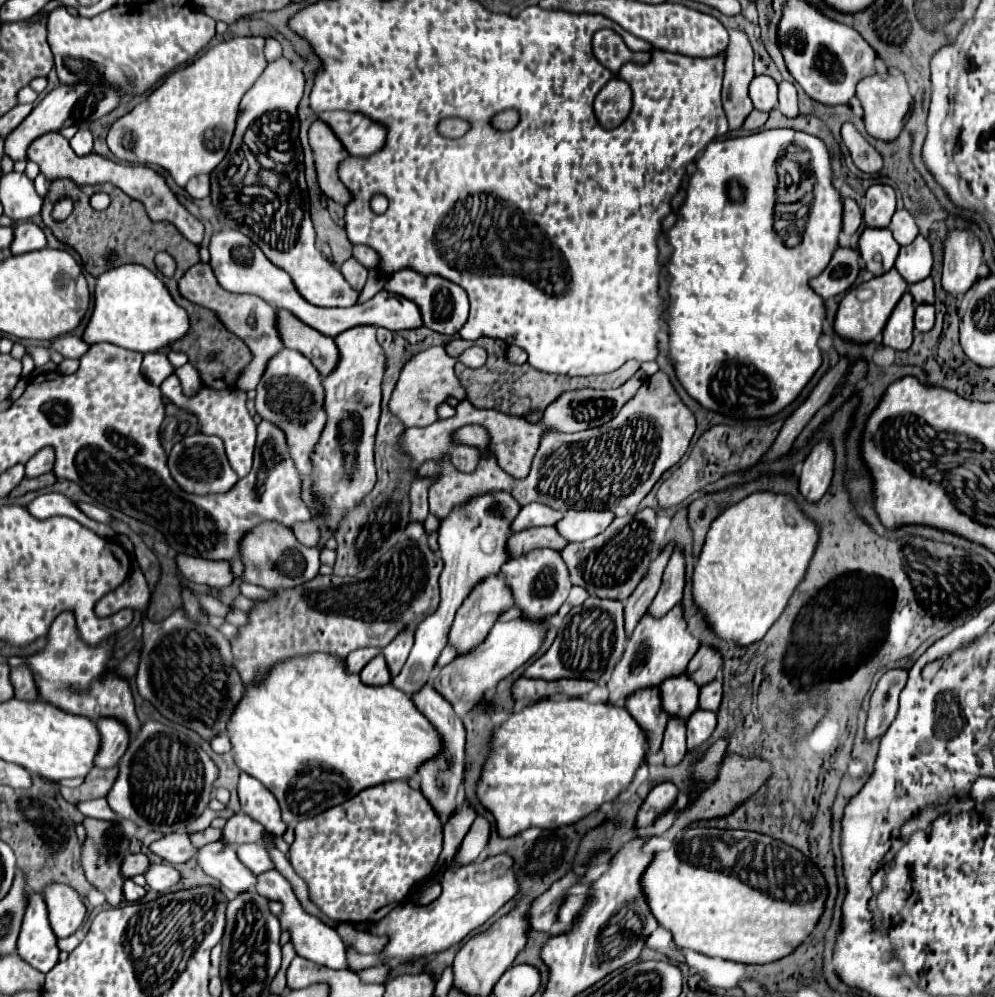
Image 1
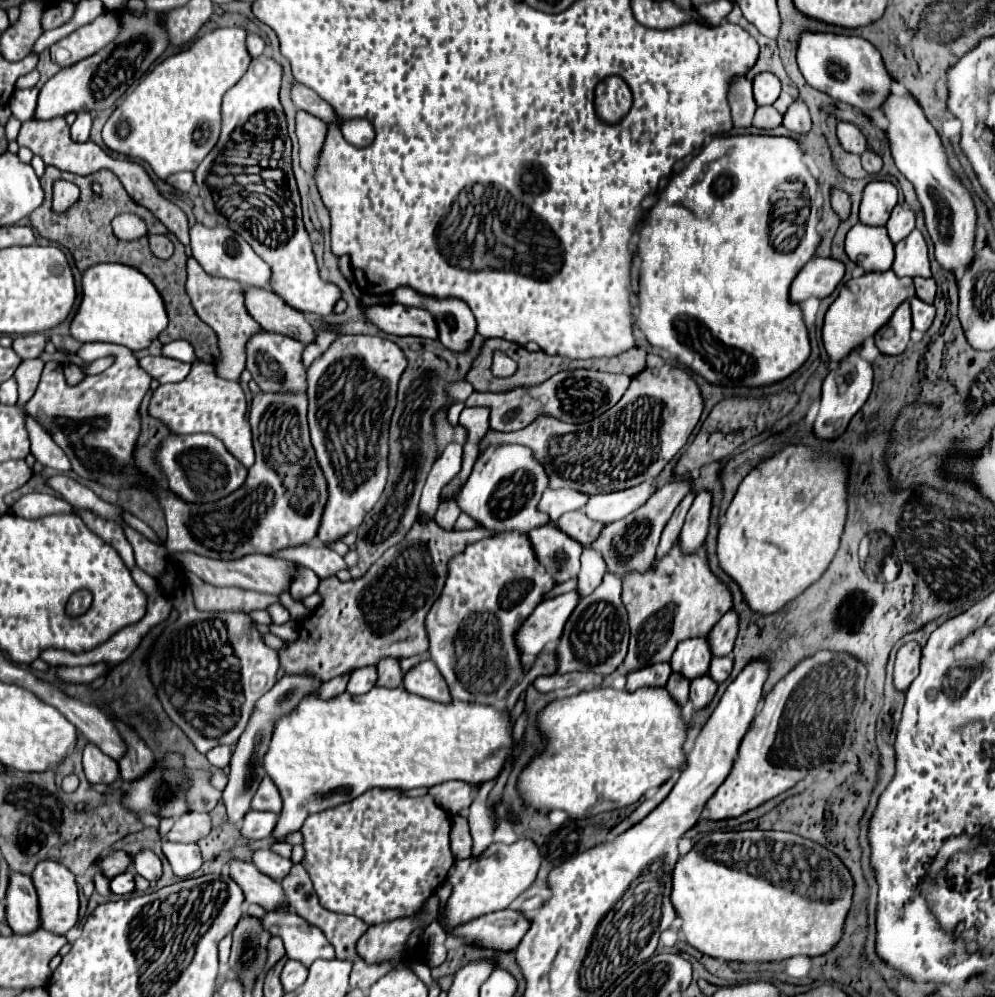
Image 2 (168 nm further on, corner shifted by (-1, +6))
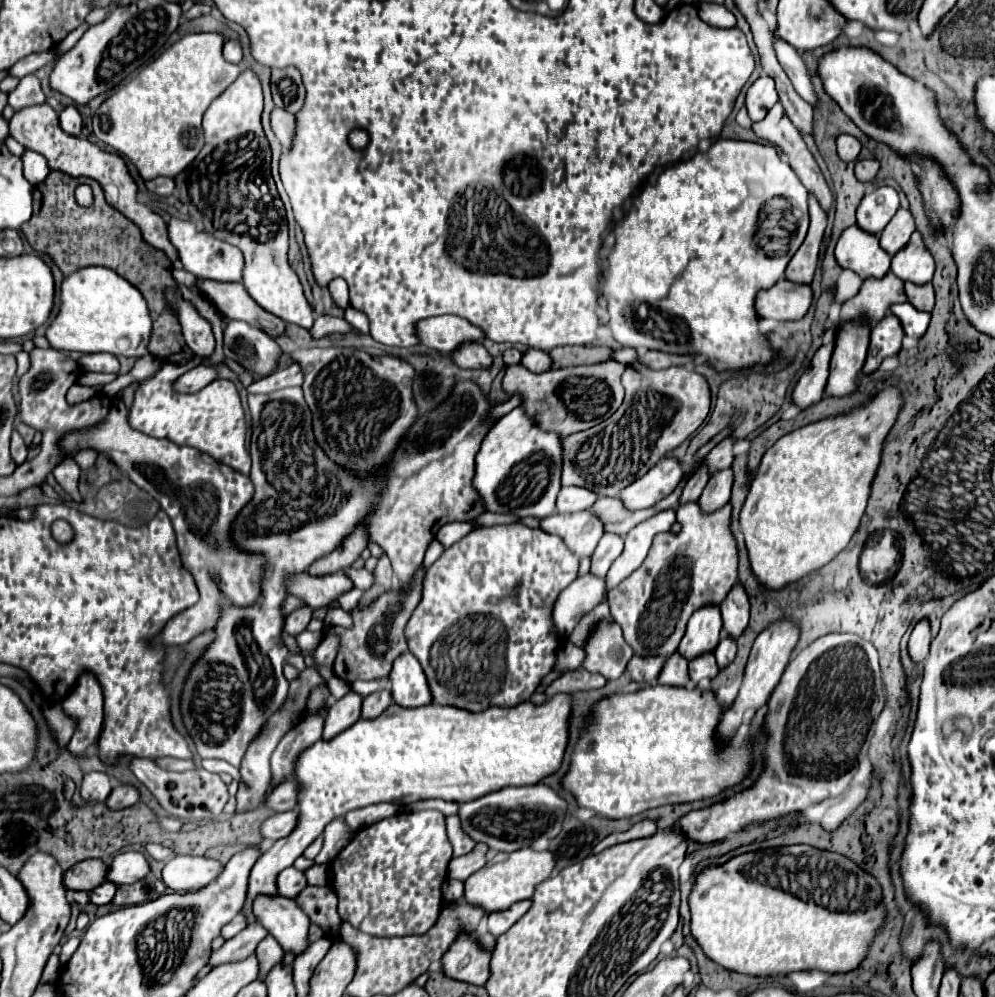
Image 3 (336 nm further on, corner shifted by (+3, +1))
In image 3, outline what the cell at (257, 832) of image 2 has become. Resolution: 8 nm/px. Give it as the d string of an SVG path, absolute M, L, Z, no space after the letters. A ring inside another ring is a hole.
M281 812L271 816L267 822L263 822L261 826L261 834L263 834L263 844L261 848L267 850L269 846L273 846L273 842L277 842L279 838L285 838L287 834L291 834L293 826L297 826L297 812Z

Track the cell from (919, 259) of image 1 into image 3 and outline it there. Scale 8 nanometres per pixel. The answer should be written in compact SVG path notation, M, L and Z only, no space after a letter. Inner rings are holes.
M915 230L907 246L893 256L891 272L905 282L915 282L915 284L931 282L935 272L935 262L927 246L923 244L921 232Z

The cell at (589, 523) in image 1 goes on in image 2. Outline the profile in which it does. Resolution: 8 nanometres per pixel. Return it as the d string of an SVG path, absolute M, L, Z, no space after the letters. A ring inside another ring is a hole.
M643 483L633 489L609 493L609 495L593 495L585 503L583 513L589 519L601 521L603 525L607 525L607 523L613 523L633 513L637 507L641 507L651 497L653 491L655 491L653 483Z

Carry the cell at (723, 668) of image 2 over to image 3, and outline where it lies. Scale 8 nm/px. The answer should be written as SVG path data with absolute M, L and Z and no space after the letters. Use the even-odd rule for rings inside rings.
M723 636L721 642L717 644L717 650L713 652L715 658L717 658L719 668L723 668L723 666L727 666L729 662L733 662L735 652L737 652L737 640L735 640L735 638L729 638L729 636Z

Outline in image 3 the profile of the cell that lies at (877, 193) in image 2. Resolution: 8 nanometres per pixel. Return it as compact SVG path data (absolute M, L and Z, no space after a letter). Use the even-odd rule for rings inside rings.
M883 186L883 188L863 196L861 204L857 206L857 224L871 234L879 234L879 232L883 232L887 222L891 222L891 218L895 216L897 210L899 210L897 190ZM879 196L885 198L883 204L877 204Z

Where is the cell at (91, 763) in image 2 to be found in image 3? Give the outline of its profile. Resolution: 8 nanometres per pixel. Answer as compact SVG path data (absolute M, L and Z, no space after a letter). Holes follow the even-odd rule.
M89 772L83 778L81 784L81 798L89 804L97 804L97 802L105 802L107 796L111 792L111 784L109 784L109 776L103 772Z

